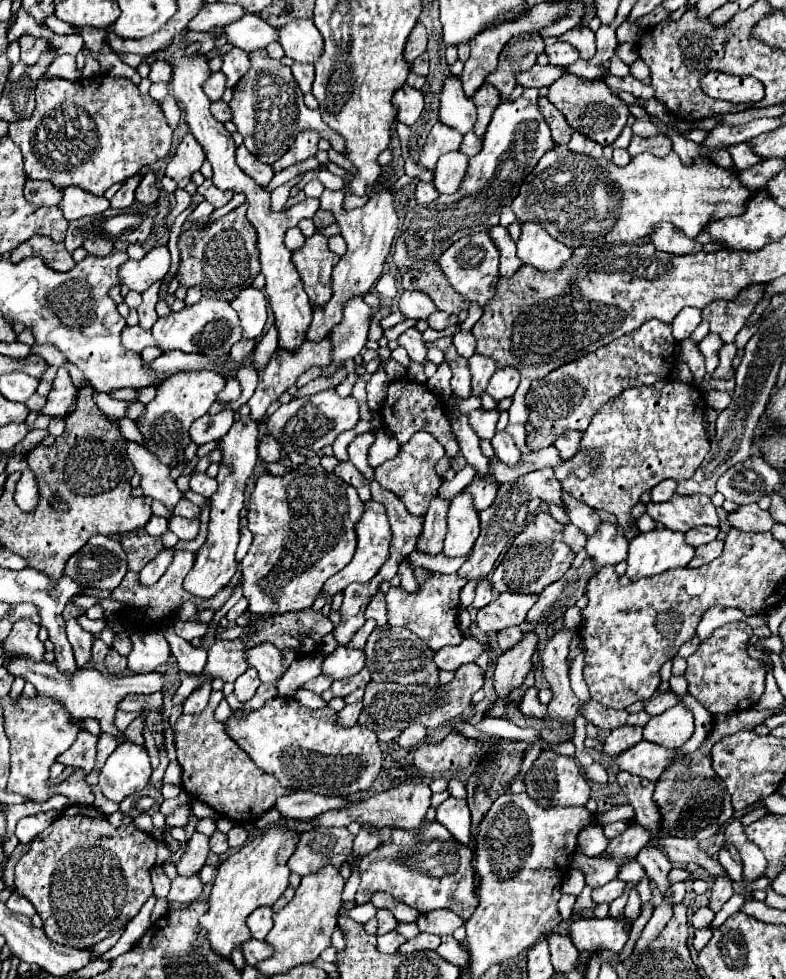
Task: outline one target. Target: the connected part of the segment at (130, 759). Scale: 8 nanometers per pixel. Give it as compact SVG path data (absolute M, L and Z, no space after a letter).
M125 741L107 757L99 773L99 787L107 799L121 803L127 795L141 791L149 777L151 765L145 747Z

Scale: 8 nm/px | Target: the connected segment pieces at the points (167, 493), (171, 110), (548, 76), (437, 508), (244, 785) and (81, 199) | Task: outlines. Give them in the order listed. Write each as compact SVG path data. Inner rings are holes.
M127 441L127 455L135 471L141 475L141 489L145 497L157 499L172 510L173 505L181 499L181 493L169 475L169 467L155 459L145 447L133 441Z
M167 95L167 97L163 99L161 107L163 107L163 113L165 113L165 117L167 117L167 121L169 121L171 129L175 129L175 127L177 127L177 123L179 123L179 115L181 115L179 105L177 105L175 97L173 97L173 95Z
M535 63L529 71L525 71L525 73L521 73L521 77L519 77L519 85L523 85L523 87L549 87L557 77L561 77L561 75L565 75L565 67L553 67L551 63L547 63L547 65L539 65L539 63Z
M433 499L429 505L429 511L425 515L423 531L417 539L415 551L427 553L431 557L439 555L443 551L443 539L445 539L445 515L447 515L449 503L443 499Z
M213 691L201 715L181 715L175 723L177 761L183 769L181 785L191 797L209 805L221 817L233 823L255 823L279 797L291 795L294 790L281 787L273 775L255 767L251 757L227 735L225 725L215 719L215 709L223 698L222 691Z
M67 187L63 189L61 207L65 219L79 219L85 215L99 215L109 207L109 201L105 197L95 197L91 193L85 193L79 187Z

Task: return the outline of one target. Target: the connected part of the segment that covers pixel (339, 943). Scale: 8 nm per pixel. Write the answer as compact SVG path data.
M339 925L335 927L335 931L333 931L333 935L331 935L331 947L335 947L335 949L337 949L337 961L339 961L341 951L345 949L345 933L341 931L341 927L339 927Z

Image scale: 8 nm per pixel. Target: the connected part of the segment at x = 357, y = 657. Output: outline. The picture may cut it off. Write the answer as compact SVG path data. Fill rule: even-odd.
M337 647L321 663L321 673L331 679L345 679L357 675L365 667L365 653L359 649Z

